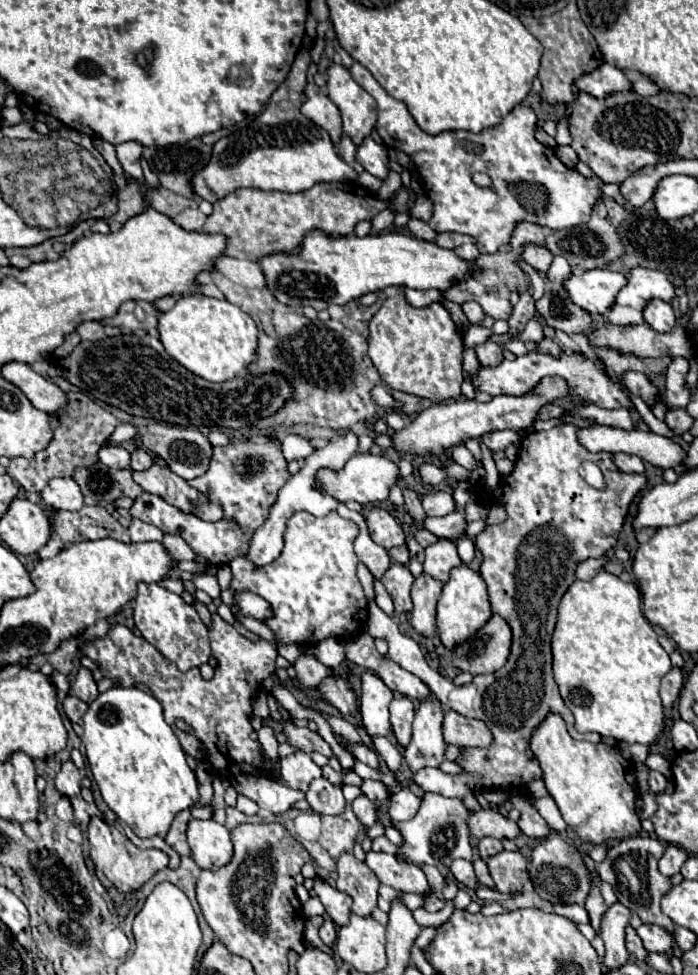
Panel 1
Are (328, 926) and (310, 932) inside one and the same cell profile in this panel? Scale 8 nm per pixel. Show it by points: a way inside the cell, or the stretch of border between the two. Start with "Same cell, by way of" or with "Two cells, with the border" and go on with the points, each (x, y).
Two cells, with the border (318, 929), (318, 935), (321, 937), (321, 940), (327, 946), (334, 947)

